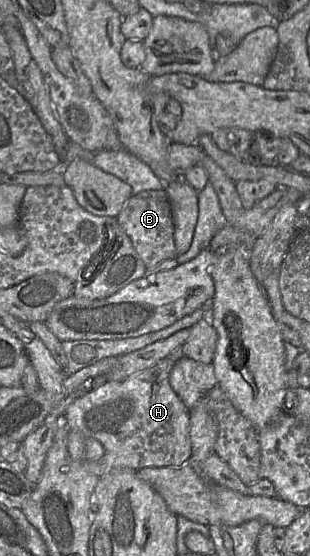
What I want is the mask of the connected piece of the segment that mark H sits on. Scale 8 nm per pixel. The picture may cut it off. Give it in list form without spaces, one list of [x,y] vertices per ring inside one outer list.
[[[204,317],[191,327],[191,333],[186,342],[169,356],[147,369],[130,375],[123,381],[106,381],[71,403],[66,408],[62,419],[69,430],[79,432],[86,438],[94,438],[104,447],[104,454],[97,461],[75,460],[84,461],[85,469],[99,477],[116,469],[137,471],[144,467],[179,467],[187,464],[192,453],[190,412],[171,388],[170,373],[176,362],[184,357],[205,364],[212,363],[217,340],[217,331],[210,323],[210,319]]]

